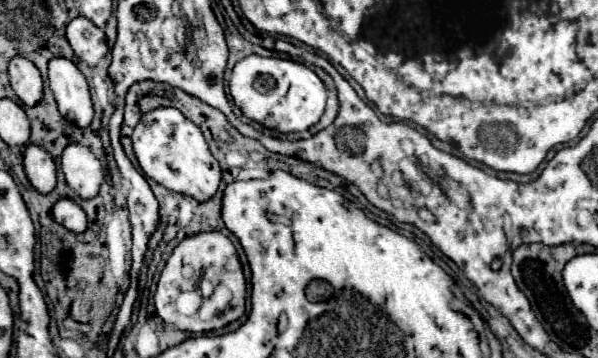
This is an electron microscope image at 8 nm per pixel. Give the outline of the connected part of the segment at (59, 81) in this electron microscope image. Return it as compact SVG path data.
M55 57L49 61L49 87L61 115L77 127L87 127L93 119L89 85L73 61Z

